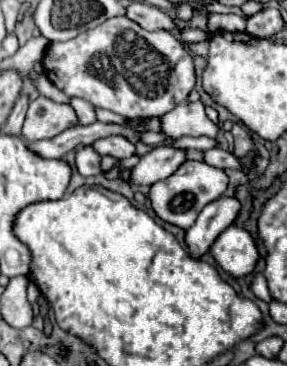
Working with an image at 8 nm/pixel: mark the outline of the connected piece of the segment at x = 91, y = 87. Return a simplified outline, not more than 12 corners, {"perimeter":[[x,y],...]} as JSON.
{"perimeter":[[111,17],[51,43],[69,97],[160,117],[197,75],[169,31]]}

